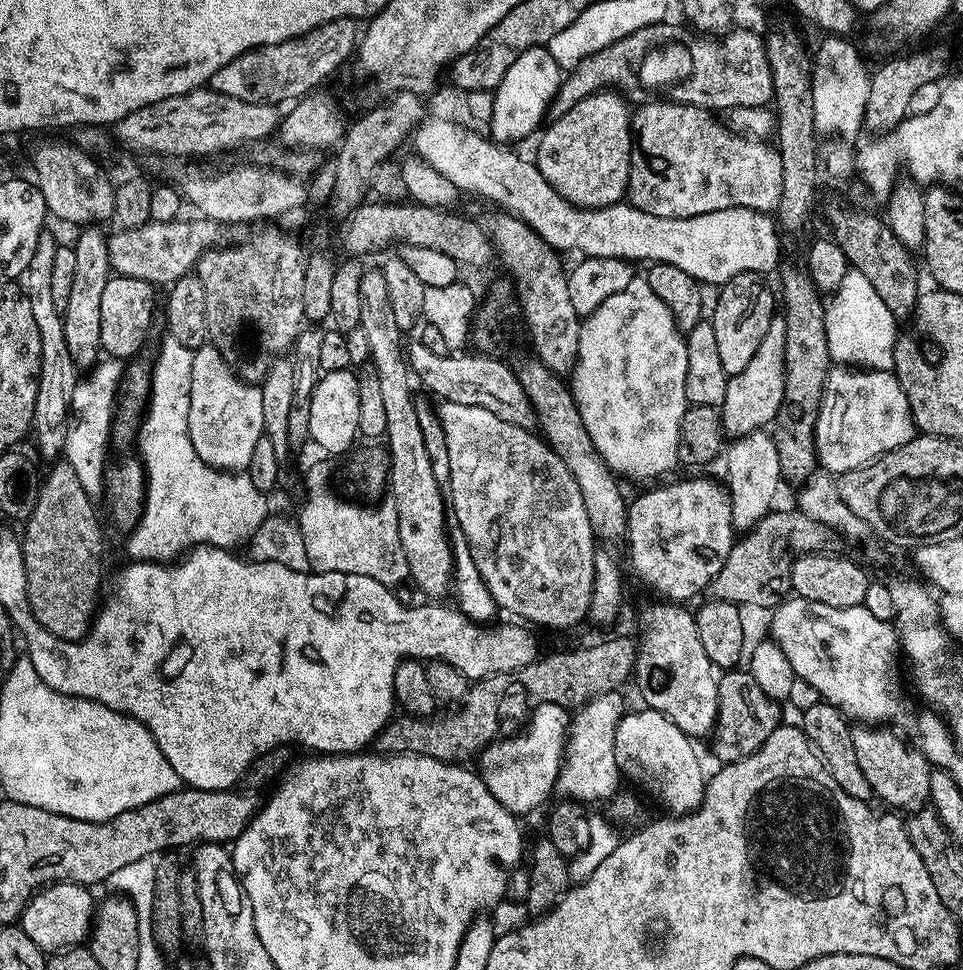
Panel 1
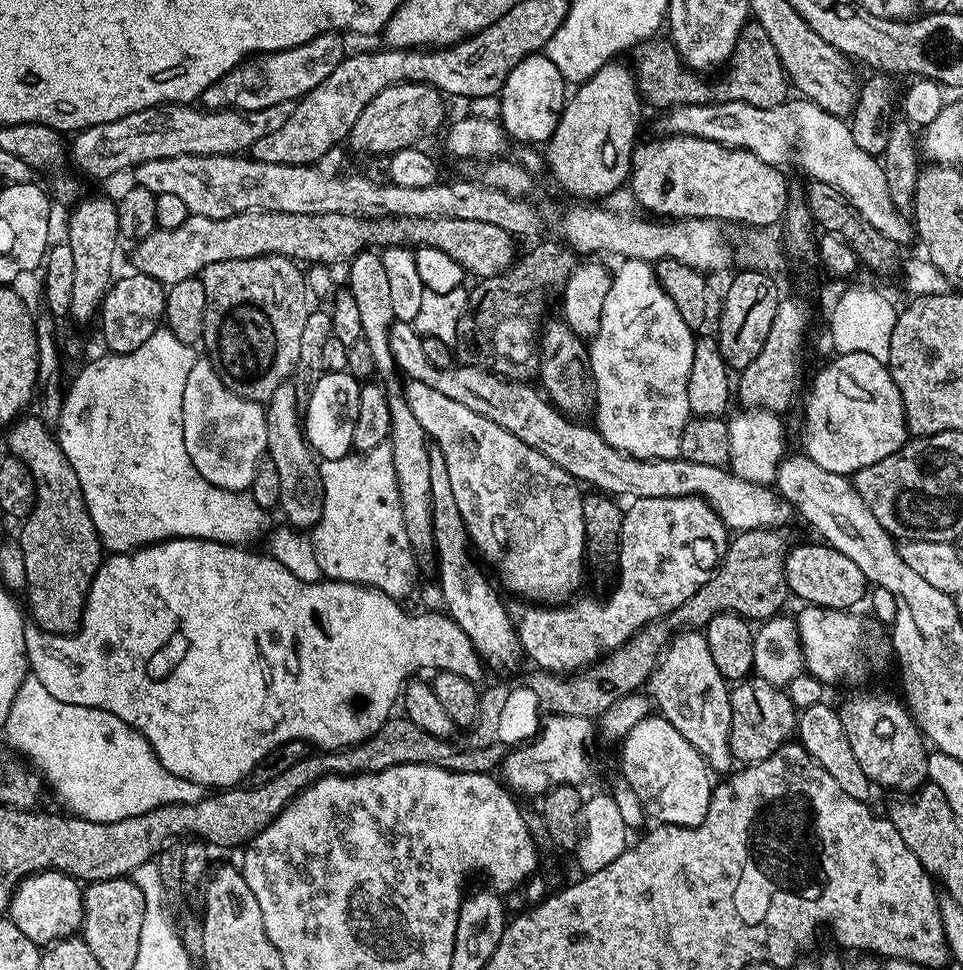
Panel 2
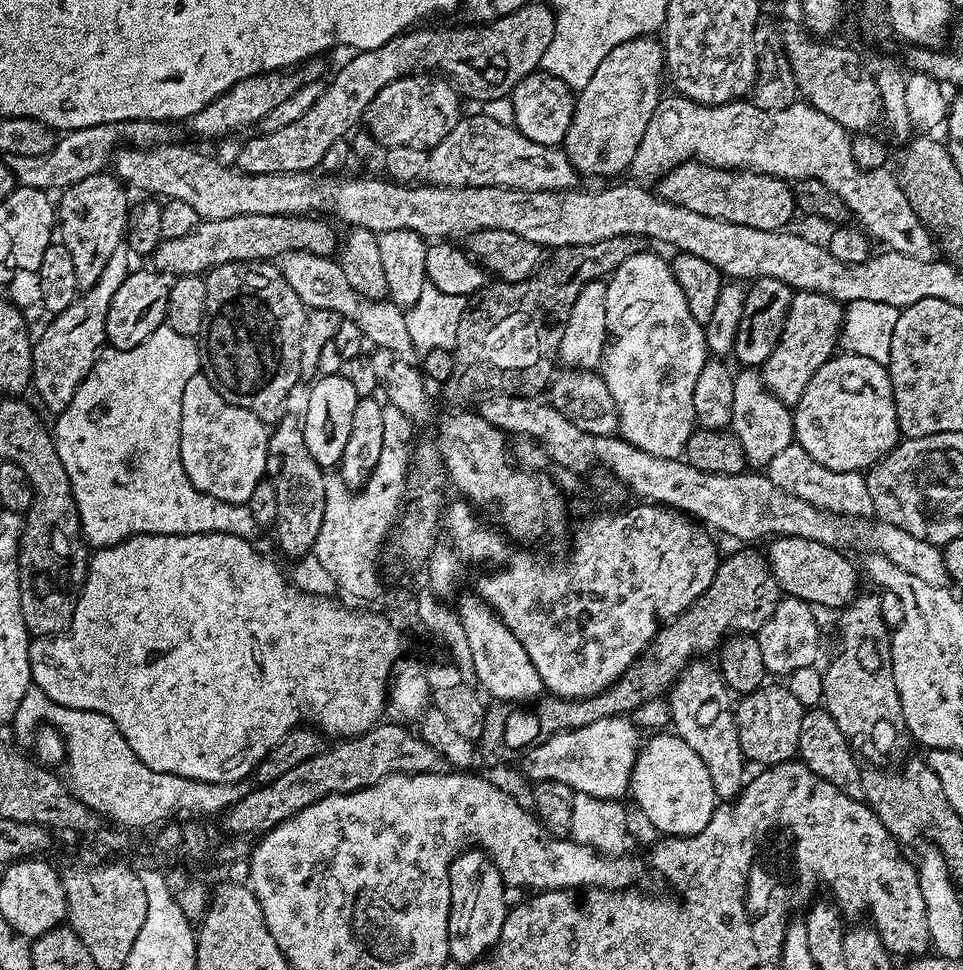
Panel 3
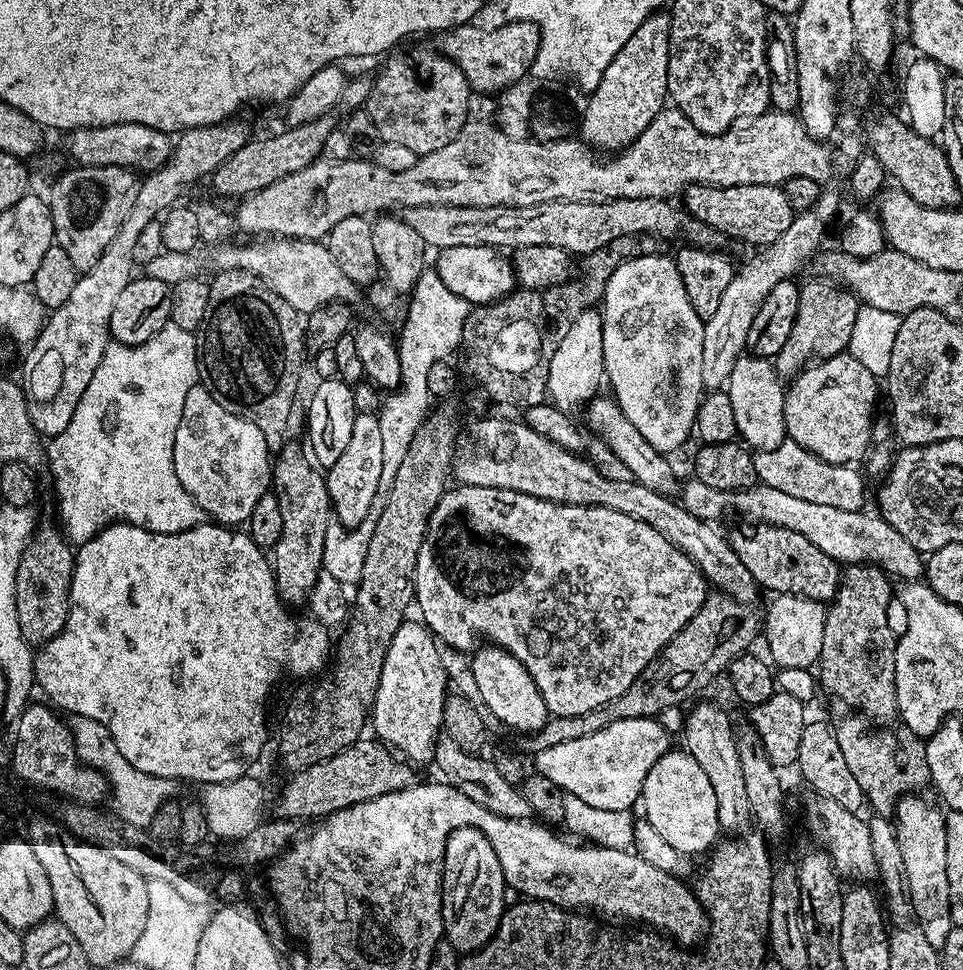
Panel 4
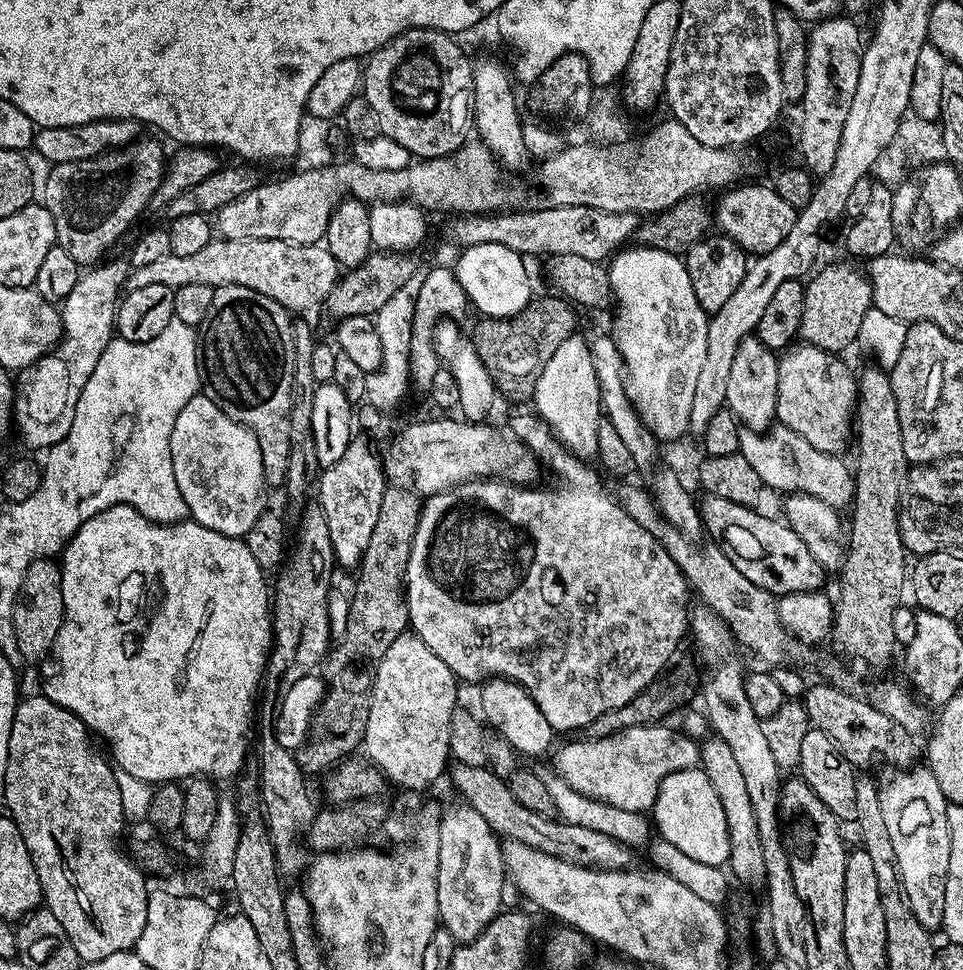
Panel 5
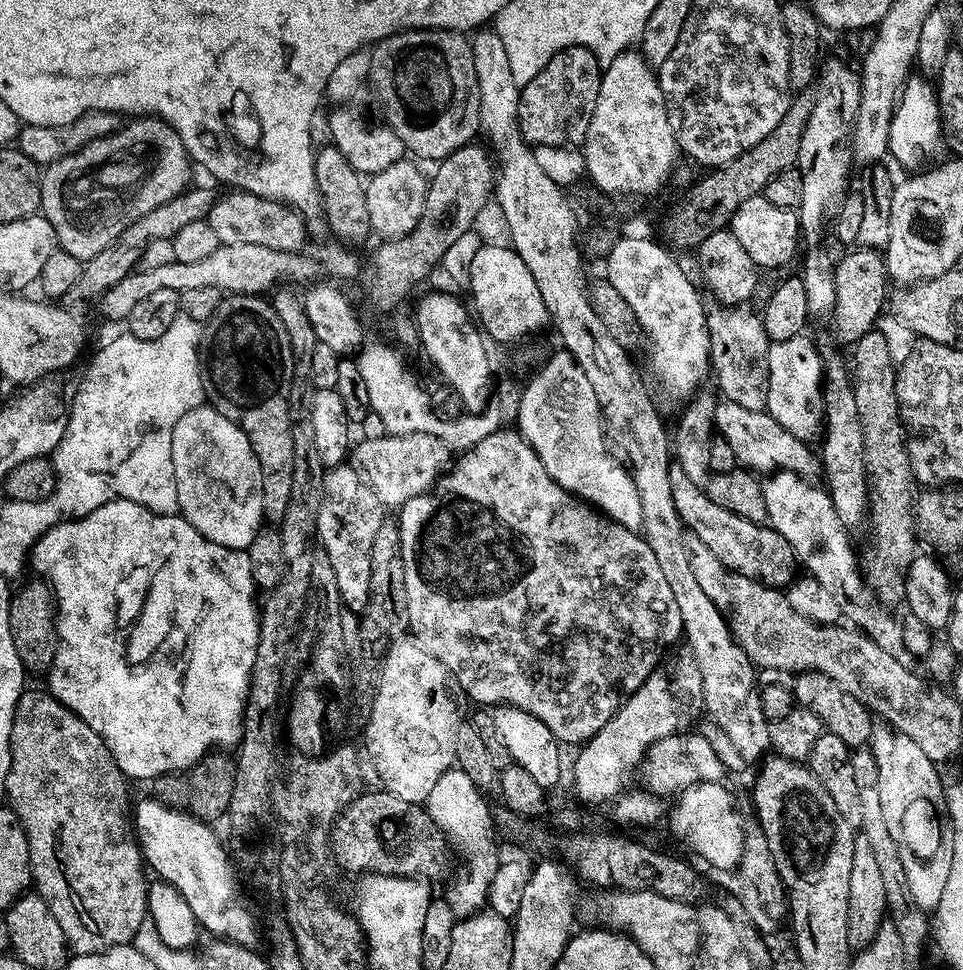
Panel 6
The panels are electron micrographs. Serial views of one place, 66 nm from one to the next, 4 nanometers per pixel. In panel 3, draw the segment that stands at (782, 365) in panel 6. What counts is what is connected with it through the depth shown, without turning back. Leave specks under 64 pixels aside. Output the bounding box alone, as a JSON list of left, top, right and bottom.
[792,354,900,472]

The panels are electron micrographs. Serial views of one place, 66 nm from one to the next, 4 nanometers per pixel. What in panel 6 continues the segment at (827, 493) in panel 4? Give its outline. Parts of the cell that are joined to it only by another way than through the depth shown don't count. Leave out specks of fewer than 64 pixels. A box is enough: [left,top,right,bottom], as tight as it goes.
[715,403,822,478]

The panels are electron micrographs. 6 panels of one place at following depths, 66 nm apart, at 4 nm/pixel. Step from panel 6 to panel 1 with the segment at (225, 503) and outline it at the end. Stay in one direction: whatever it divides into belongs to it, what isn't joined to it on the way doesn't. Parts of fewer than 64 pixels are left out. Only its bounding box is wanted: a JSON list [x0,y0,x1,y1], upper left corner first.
[188,342,264,472]

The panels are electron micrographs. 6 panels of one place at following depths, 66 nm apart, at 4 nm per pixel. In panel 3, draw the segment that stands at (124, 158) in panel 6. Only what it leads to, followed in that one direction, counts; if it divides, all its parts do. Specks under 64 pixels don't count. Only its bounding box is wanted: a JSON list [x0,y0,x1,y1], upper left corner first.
[58,171,130,290]

